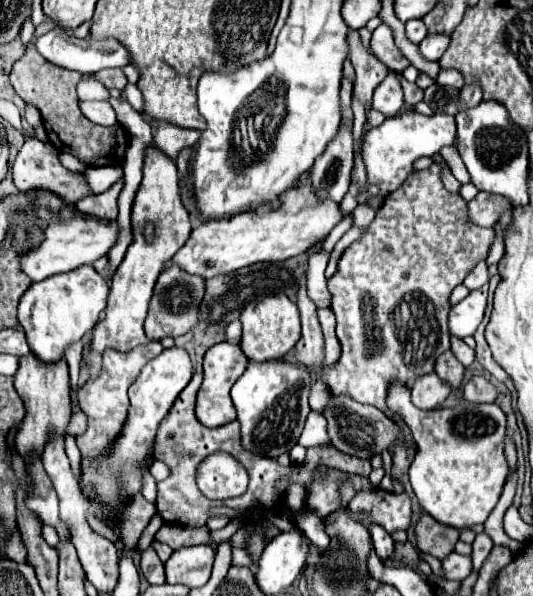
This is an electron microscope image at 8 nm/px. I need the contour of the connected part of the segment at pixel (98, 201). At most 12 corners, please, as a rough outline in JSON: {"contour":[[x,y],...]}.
{"contour":[[124,179],[100,195],[86,195],[76,209],[96,217],[116,219]]}

